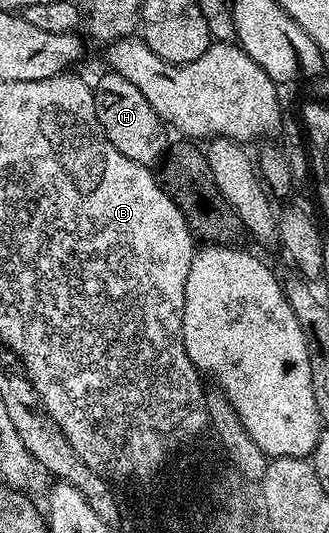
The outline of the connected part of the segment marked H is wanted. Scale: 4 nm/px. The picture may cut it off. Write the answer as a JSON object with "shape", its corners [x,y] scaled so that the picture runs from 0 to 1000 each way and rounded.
{"shape":[[[319,135],[319,141],[289,154],[283,178],[289,210],[325,263],[337,263],[337,270],[350,270],[350,278],[362,278],[374,293],[410,300],[426,311],[462,313],[508,280],[508,236],[471,210],[471,203],[447,195],[447,180],[435,180],[435,173],[422,173],[422,165],[398,158],[398,150],[374,150],[374,143],[340,135]]]}

